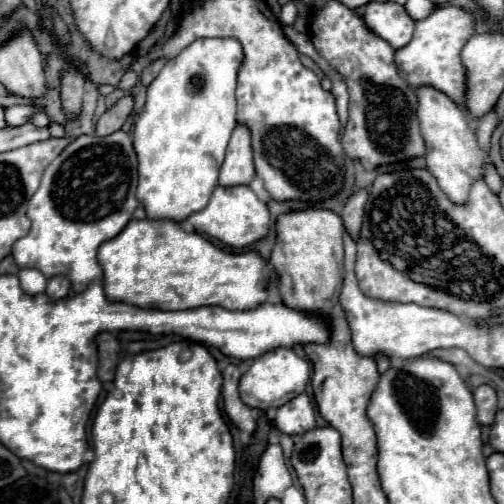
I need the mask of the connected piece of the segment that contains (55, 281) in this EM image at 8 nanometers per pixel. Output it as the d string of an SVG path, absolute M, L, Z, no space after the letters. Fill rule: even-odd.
M56 275L52 279L48 279L48 285L46 285L46 293L52 297L52 299L62 299L70 293L70 281L64 277L64 275Z

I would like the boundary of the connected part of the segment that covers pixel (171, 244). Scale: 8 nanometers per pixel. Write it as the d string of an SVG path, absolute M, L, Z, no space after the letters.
M132 219L116 237L104 241L98 249L98 263L104 271L104 293L112 301L128 301L128 305L140 305L142 309L196 309L200 305L220 305L224 309L254 309L268 297L268 281L276 279L264 259L256 251L228 253L198 233L186 233L174 221Z

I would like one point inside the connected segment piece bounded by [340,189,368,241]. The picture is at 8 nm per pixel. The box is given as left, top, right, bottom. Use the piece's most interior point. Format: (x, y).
(353, 213)

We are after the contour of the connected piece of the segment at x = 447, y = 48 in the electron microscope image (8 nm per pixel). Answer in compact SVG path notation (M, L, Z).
M436 7L426 19L416 21L412 41L396 51L396 67L400 75L414 87L434 87L444 95L452 97L460 109L466 105L466 69L460 59L460 51L466 41L474 35L476 17L472 11L462 7Z

